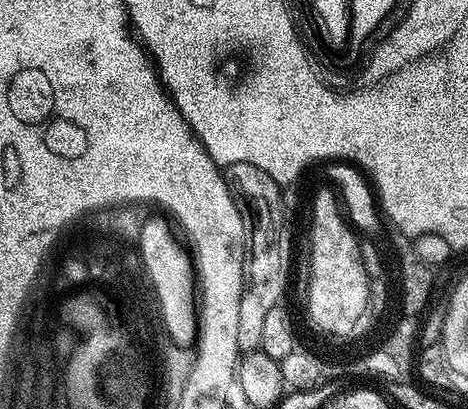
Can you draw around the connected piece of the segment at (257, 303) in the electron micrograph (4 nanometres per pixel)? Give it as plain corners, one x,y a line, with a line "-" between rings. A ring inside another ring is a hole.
234,163
223,170
232,198
240,208
247,234
246,241
258,249
256,257
246,261
246,280
242,291
242,303
238,303
238,347
241,351
256,351
262,343
262,330
270,307
281,304
288,289
288,272
292,269
292,245
284,230
284,205
280,202
281,186
266,171
254,167
254,163

